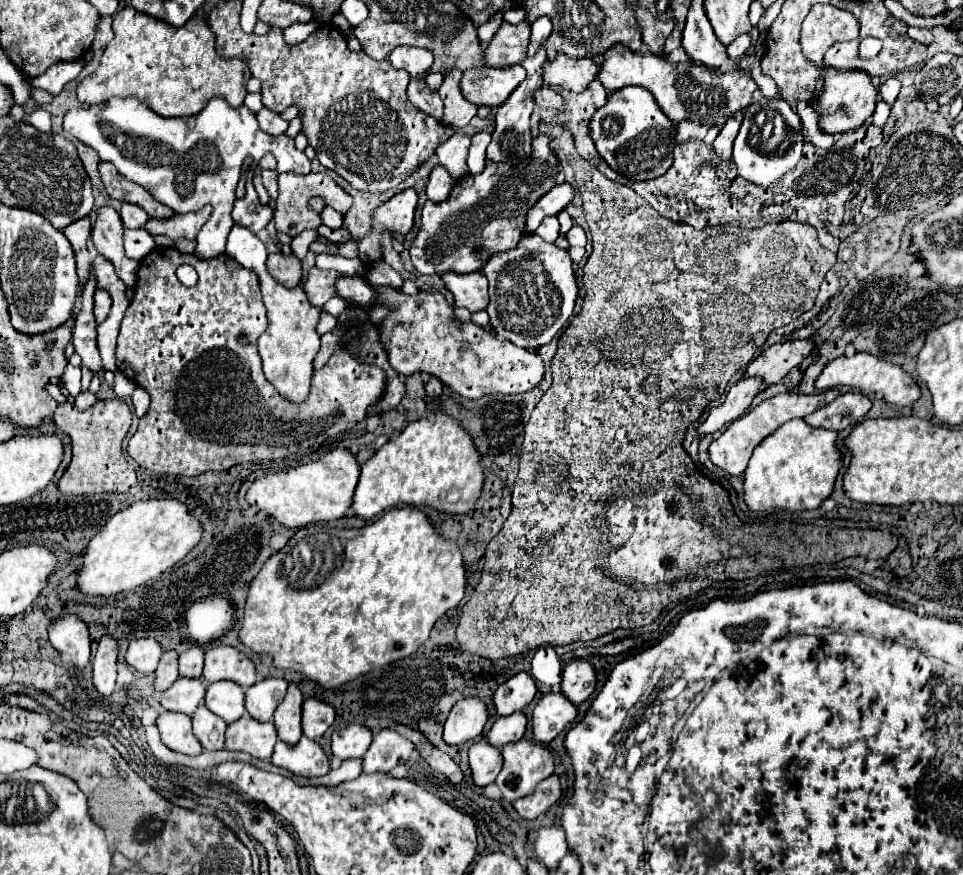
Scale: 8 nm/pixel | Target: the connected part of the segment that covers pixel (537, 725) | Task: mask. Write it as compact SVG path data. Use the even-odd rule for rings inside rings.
M560 691L544 695L532 715L536 739L540 743L550 743L566 725L576 721L576 715L578 707L574 707L574 703L568 701Z

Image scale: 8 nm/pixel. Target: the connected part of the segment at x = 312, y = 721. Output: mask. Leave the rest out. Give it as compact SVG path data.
M306 699L302 711L304 735L318 741L334 723L334 717L336 717L336 709L332 705L318 699Z

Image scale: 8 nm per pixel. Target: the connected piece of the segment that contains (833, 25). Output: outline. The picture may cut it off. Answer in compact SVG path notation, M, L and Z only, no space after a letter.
M814 5L802 25L802 53L820 65L832 43L858 39L858 19L832 5Z

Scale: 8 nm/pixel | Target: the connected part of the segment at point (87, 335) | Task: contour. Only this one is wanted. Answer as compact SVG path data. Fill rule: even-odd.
M90 271L86 285L80 291L80 303L78 303L78 311L74 315L72 345L74 345L76 353L82 357L84 367L88 367L92 371L100 371L102 361L100 361L100 353L96 347L96 319L92 313L94 291L96 291L96 277Z

